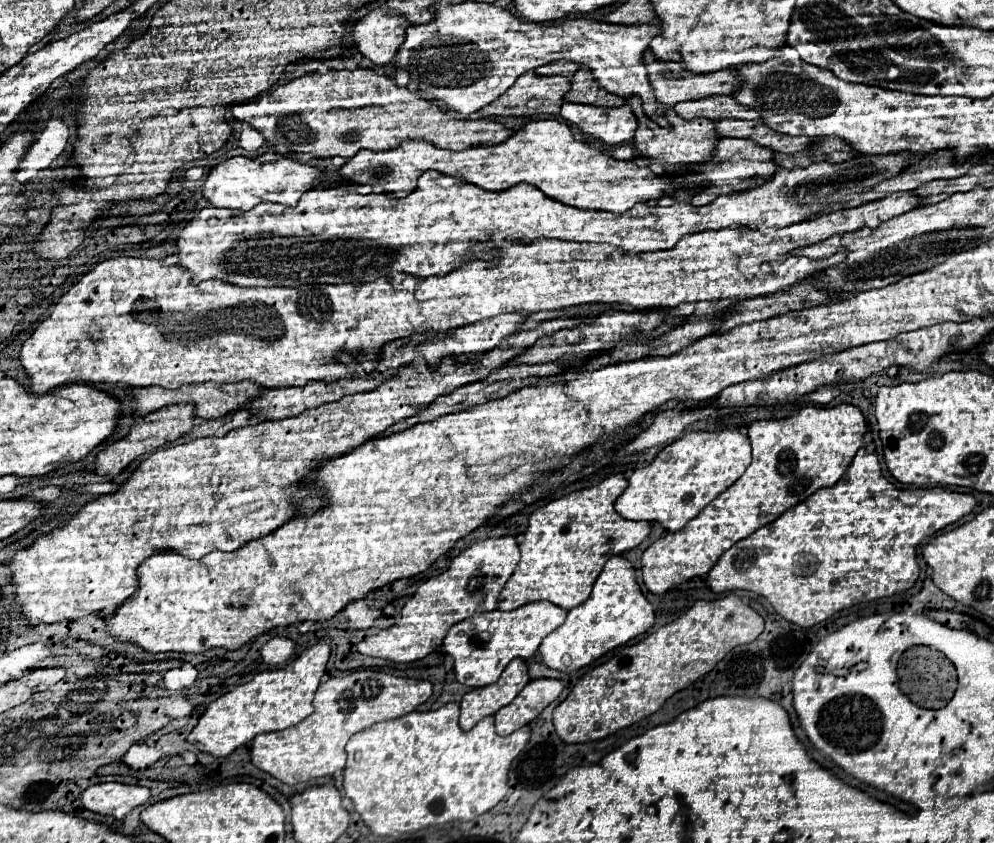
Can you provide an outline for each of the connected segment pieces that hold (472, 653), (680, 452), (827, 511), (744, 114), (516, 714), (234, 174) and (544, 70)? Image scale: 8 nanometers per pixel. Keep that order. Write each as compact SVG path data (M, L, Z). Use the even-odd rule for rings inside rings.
M544 600L526 604L512 612L480 612L474 614L470 620L464 620L452 630L448 630L442 648L454 658L456 680L470 688L482 688L496 682L502 670L510 664L510 660L528 660L538 650L540 642L560 624L564 624L566 614L568 612L564 608Z
M722 428L714 432L686 432L666 446L652 464L632 472L628 488L616 500L616 512L628 520L660 522L666 530L678 532L696 518L708 502L730 488L750 462L750 442L740 430Z
M860 448L858 454L852 460L848 472L834 486L820 488L818 492L814 492L812 496L808 496L804 502L800 502L794 508L786 510L772 524L756 530L752 536L736 542L730 550L726 550L720 556L720 560L716 562L716 566L710 570L708 584L710 584L710 588L712 588L714 594L724 594L724 592L730 592L730 590L750 590L750 592L756 592L756 594L764 596L784 620L794 622L798 626L814 626L814 624L830 618L832 614L836 614L836 612L840 612L844 608L850 608L854 604L860 604L860 602L868 602L868 600L876 600L876 598L884 598L884 596L892 596L892 594L910 590L916 584L916 578L918 578L918 562L916 562L916 556L914 556L916 546L924 538L930 538L932 534L940 532L948 524L954 524L960 518L964 518L966 514L970 514L972 508L974 508L974 504L976 504L976 500L974 500L972 494L960 494L960 492L954 492L954 490L948 490L948 488L910 488L910 490L898 490L898 488L894 488L892 482L888 482L882 476L878 456L876 454L864 454L864 448Z
M710 96L710 98L702 98L702 100L678 102L674 106L674 110L684 120L694 120L694 118L760 120L758 110L750 110L750 106L738 104L736 98L732 98L732 96Z
M540 678L532 680L508 706L496 712L496 732L500 736L508 736L516 732L518 728L530 724L534 718L542 714L542 710L552 704L560 692L564 690L564 684L560 680L552 678Z
M266 152L258 158L230 158L208 174L202 194L204 198L218 208L236 208L236 210L252 210L260 202L276 202L286 206L296 206L300 196L312 190L320 180L322 170L300 164L292 158L286 158L276 152Z
M559 60L550 64L546 64L544 66L540 66L534 71L538 75L560 75L563 73L574 74L579 68L580 65L575 62L568 60Z

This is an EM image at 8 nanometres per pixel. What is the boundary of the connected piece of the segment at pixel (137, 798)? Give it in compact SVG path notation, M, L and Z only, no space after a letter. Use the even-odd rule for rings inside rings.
M120 782L94 784L82 792L82 806L90 812L124 818L136 806L146 804L150 798L150 790L144 786L130 786Z

